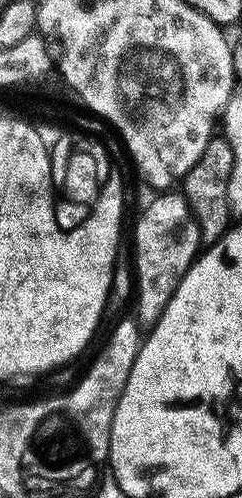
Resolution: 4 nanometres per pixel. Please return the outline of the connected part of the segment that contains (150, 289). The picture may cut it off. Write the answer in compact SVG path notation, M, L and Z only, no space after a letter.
M165 189L141 211L133 227L133 263L137 266L137 312L138 324L152 325L159 321L167 301L175 293L179 281L187 273L203 247L201 230L184 194Z

